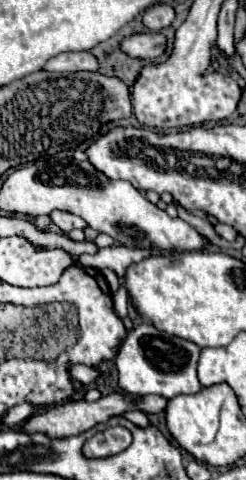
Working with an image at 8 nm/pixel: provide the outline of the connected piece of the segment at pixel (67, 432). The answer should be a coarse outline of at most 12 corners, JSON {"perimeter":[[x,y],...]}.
{"perimeter":[[122,394],[68,400],[24,426],[50,438],[76,436],[126,410],[162,412],[166,398]]}

